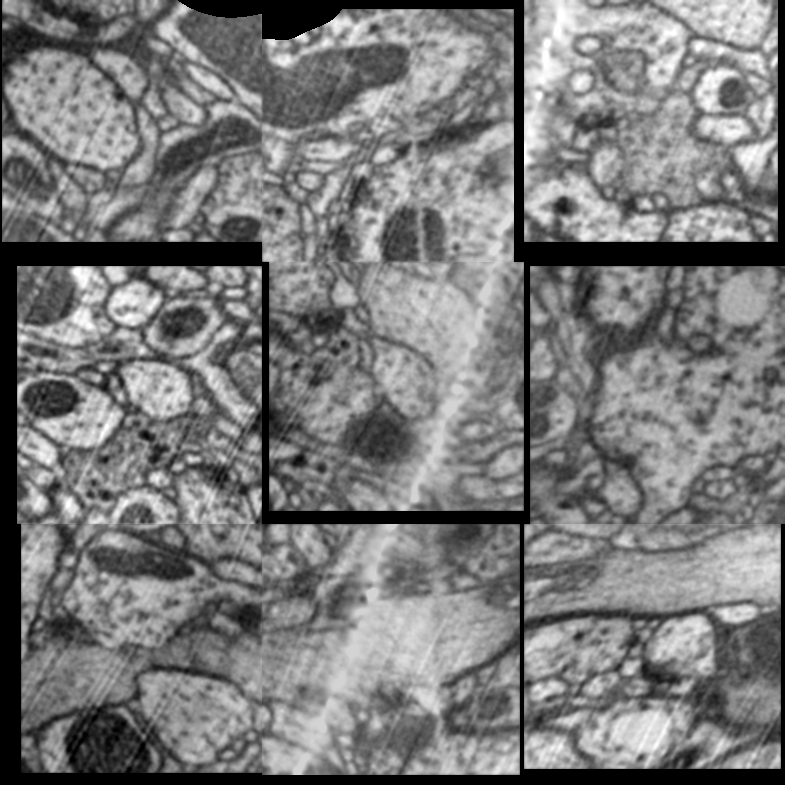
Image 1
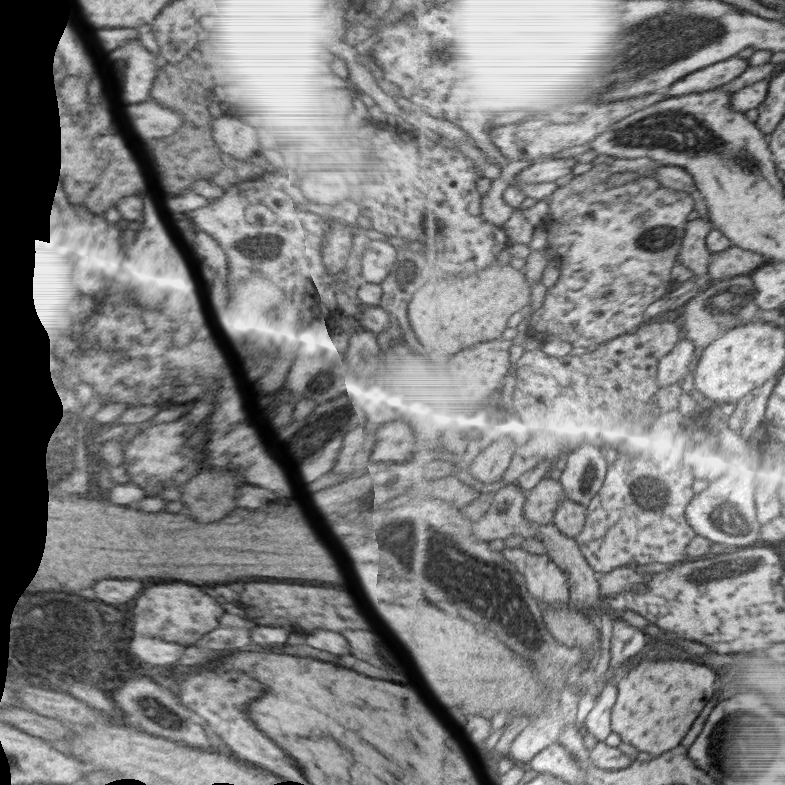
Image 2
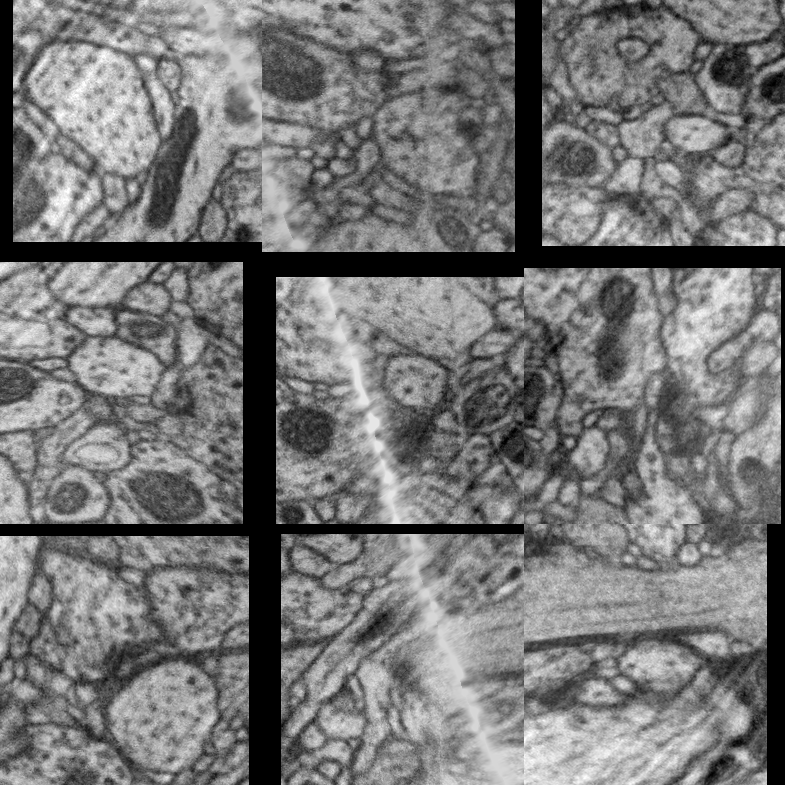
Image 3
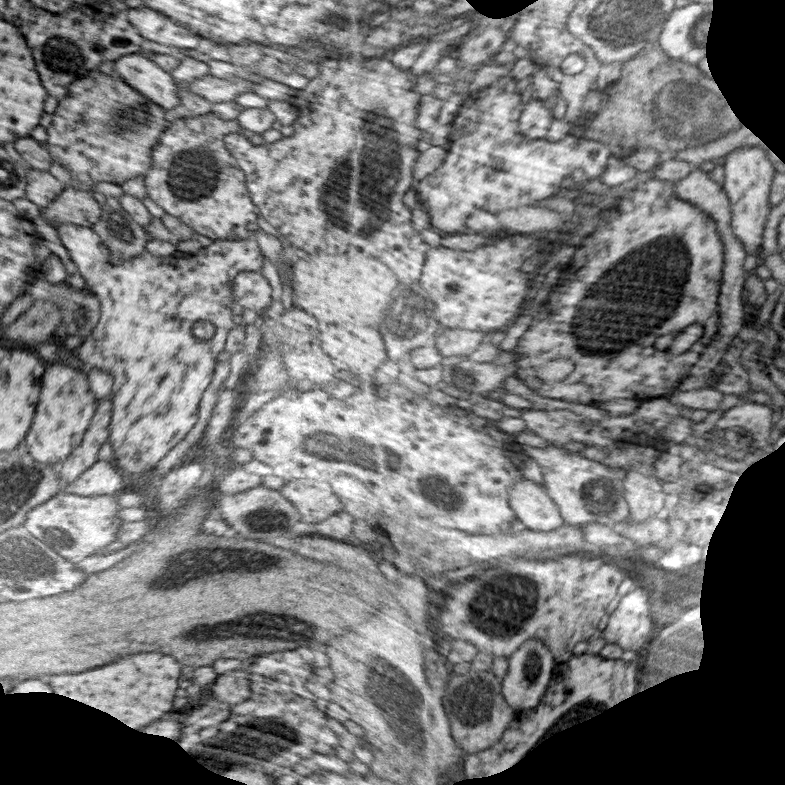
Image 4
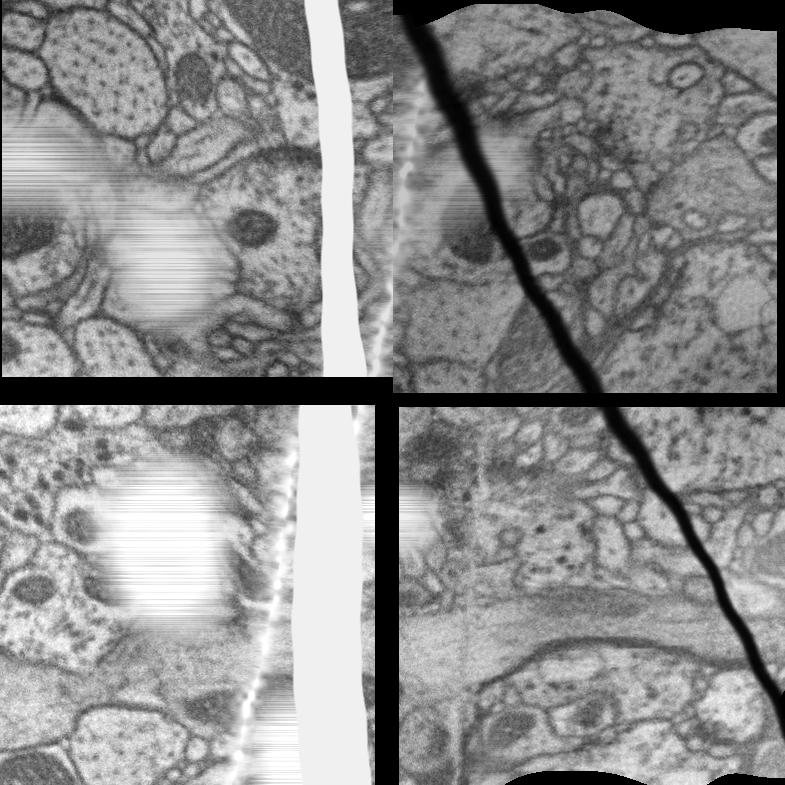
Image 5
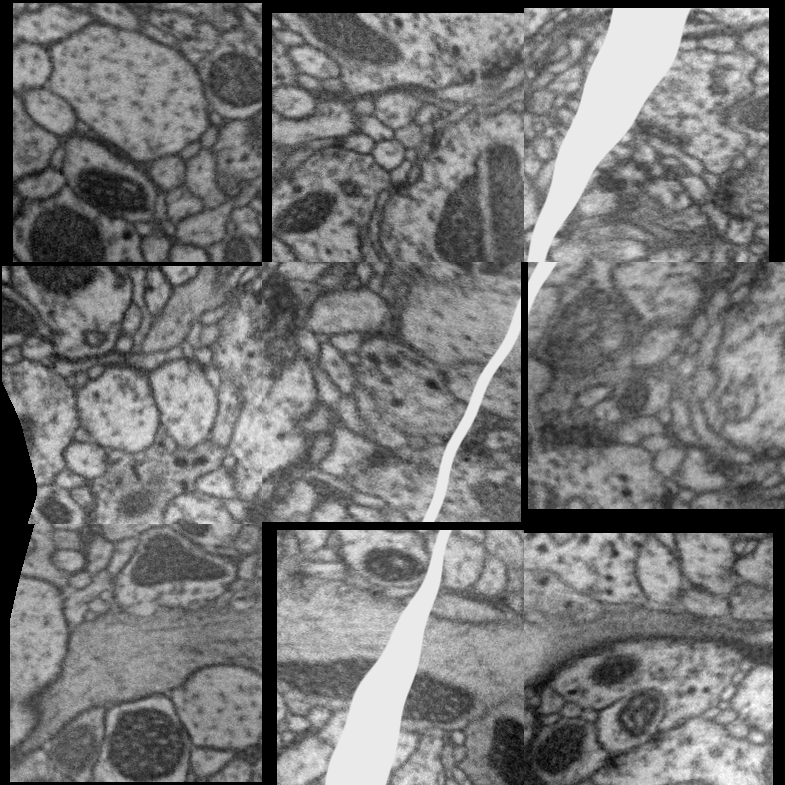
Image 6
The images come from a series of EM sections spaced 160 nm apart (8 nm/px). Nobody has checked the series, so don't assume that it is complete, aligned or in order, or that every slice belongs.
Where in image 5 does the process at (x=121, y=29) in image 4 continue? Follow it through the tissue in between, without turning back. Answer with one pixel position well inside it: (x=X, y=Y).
(x=194, y=61)

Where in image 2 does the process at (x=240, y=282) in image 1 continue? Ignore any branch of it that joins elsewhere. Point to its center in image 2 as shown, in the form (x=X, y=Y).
(x=693, y=254)

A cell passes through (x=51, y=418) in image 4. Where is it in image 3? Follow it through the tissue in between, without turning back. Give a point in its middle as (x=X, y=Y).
(x=112, y=369)

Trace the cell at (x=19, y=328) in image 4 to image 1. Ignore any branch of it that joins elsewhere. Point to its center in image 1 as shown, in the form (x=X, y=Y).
(x=182, y=328)

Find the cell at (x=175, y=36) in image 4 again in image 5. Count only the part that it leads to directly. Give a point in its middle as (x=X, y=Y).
(x=248, y=61)

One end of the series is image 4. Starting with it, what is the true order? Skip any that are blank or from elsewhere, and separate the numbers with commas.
4, 6, 5, 1, 2, 3

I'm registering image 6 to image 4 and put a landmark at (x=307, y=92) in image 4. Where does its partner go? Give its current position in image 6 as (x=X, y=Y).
(x=439, y=131)

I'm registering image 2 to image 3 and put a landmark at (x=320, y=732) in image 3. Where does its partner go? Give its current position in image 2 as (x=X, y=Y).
(x=539, y=740)

